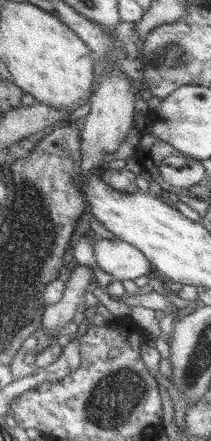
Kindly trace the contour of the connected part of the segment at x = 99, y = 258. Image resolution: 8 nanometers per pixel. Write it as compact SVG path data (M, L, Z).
M99 238L93 249L99 269L109 273L113 280L133 281L137 277L154 274L150 261L139 249L117 238Z

